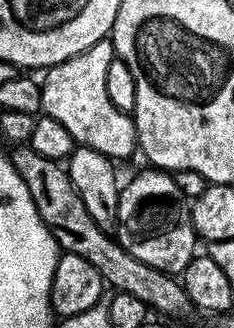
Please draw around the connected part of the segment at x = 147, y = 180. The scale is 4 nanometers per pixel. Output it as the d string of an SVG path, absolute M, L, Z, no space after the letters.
M151 166L145 167L145 169L145 172L138 173L129 184L125 183L120 189L120 197L118 198L118 222L116 223L114 238L119 242L119 244L121 244L121 246L123 246L123 248L125 248L126 251L130 254L134 254L134 258L138 258L138 262L146 262L146 266L154 266L158 270L162 270L169 274L183 273L185 266L190 263L193 256L197 255L198 252L198 248L196 248L196 244L198 245L198 237L194 230L194 226L192 225L192 209L190 207L189 197L184 196L182 190L178 190L175 175Z

